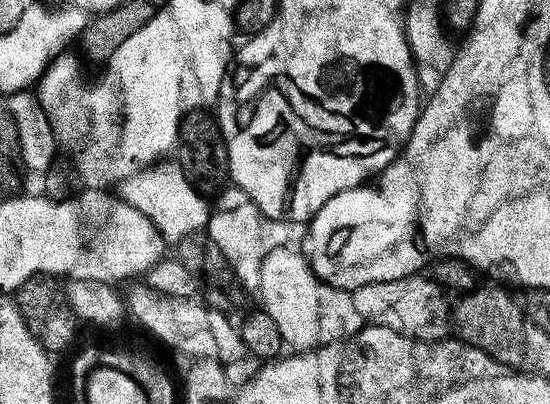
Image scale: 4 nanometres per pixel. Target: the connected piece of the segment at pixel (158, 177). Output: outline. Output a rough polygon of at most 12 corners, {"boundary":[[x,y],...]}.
{"boundary":[[170,159],[116,193],[167,242],[210,224],[209,200]]}

